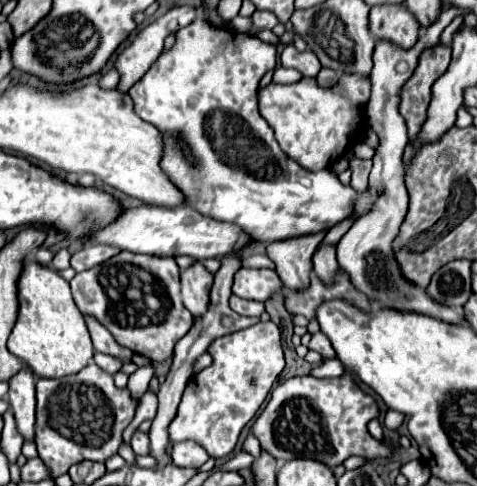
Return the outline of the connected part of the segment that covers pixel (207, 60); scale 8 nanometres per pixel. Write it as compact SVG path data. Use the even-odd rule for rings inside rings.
M195 19L189 27L177 33L175 45L163 51L155 59L153 67L149 67L141 81L137 81L129 91L135 113L163 133L161 169L165 169L169 181L185 195L185 205L201 211L201 215L209 215L211 219L235 223L251 239L267 243L329 229L353 211L363 215L375 199L369 189L359 195L353 187L341 185L329 169L303 169L281 151L273 129L257 109L259 81L267 71L275 69L275 61L275 45L265 43L259 37L211 29L209 21ZM179 141L187 143L195 163L187 161Z

